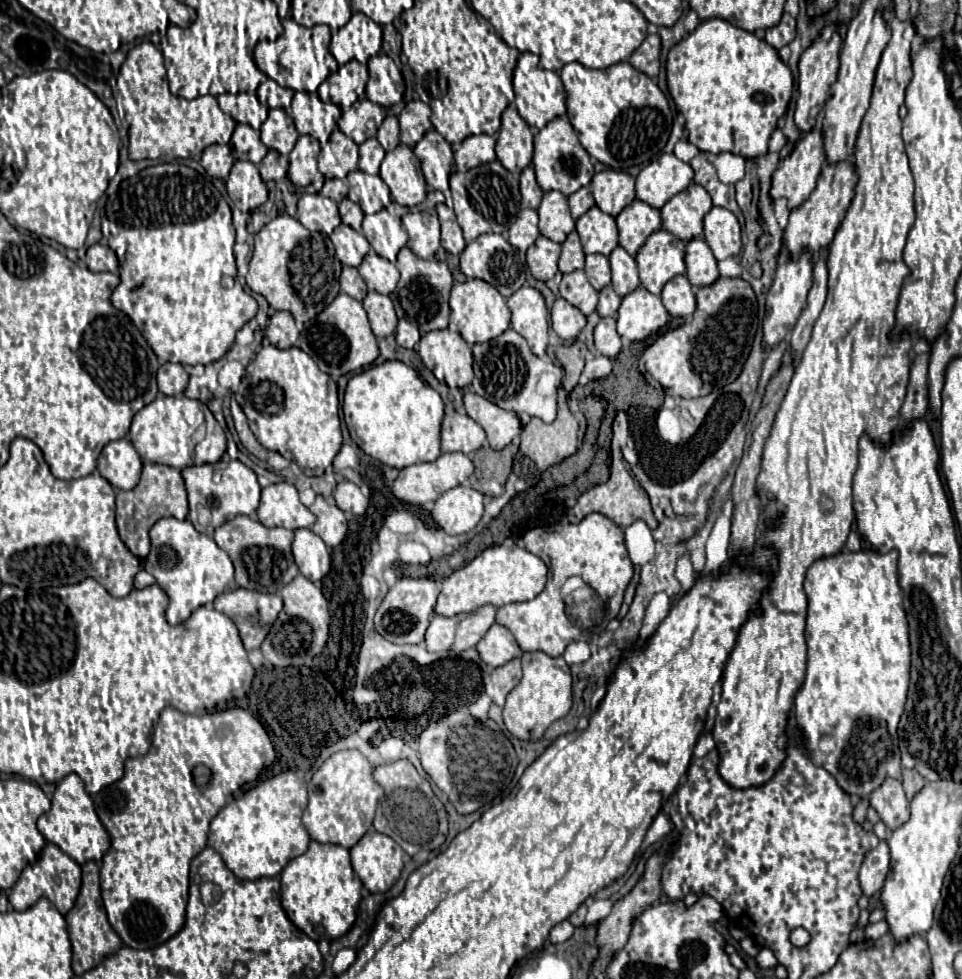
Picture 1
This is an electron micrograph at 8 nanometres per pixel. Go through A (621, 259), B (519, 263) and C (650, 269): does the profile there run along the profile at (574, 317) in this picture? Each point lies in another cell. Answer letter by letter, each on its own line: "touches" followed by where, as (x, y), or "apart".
A: apart
B: apart
C: apart

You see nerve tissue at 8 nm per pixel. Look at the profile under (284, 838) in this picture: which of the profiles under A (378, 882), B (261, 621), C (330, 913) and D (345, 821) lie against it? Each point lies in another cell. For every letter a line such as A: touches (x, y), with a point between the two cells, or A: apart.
A: apart
B: apart
C: touches (295, 857)
D: touches (302, 815)

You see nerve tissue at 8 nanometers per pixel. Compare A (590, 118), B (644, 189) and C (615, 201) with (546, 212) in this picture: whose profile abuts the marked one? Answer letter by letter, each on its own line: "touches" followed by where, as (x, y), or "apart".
A: apart
B: apart
C: apart

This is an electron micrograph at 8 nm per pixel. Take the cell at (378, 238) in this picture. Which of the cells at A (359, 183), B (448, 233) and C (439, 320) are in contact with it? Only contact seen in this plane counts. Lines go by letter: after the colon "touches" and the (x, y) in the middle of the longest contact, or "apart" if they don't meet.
A: touches (376, 211)
B: apart
C: touches (399, 252)

